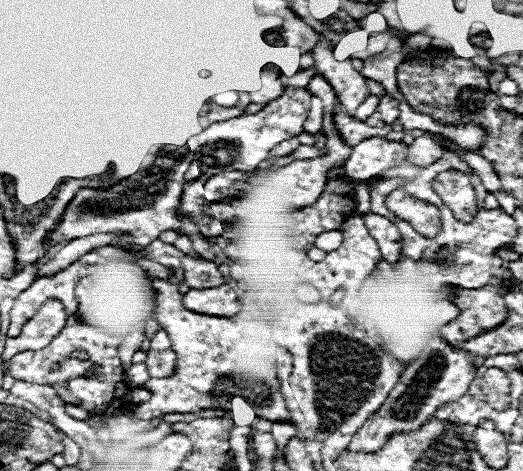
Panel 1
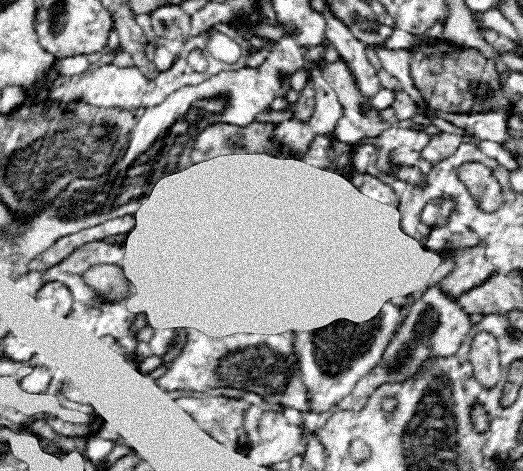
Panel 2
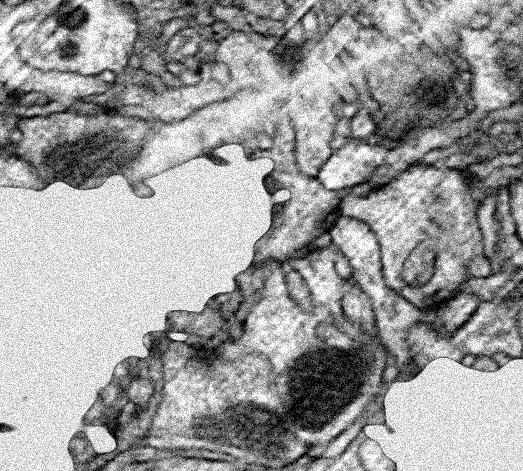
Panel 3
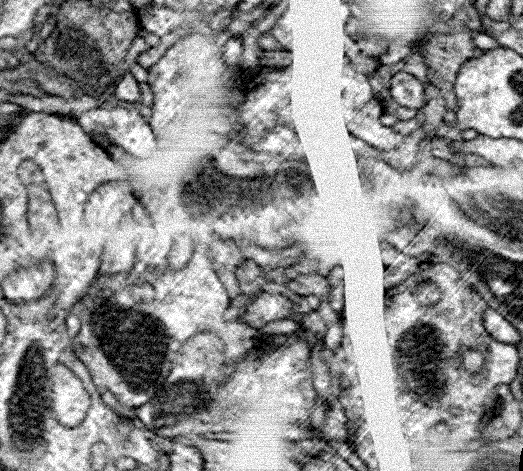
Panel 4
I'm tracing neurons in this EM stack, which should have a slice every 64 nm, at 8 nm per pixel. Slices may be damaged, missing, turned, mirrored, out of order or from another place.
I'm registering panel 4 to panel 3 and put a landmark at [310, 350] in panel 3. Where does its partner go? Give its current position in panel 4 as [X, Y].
[155, 313]

